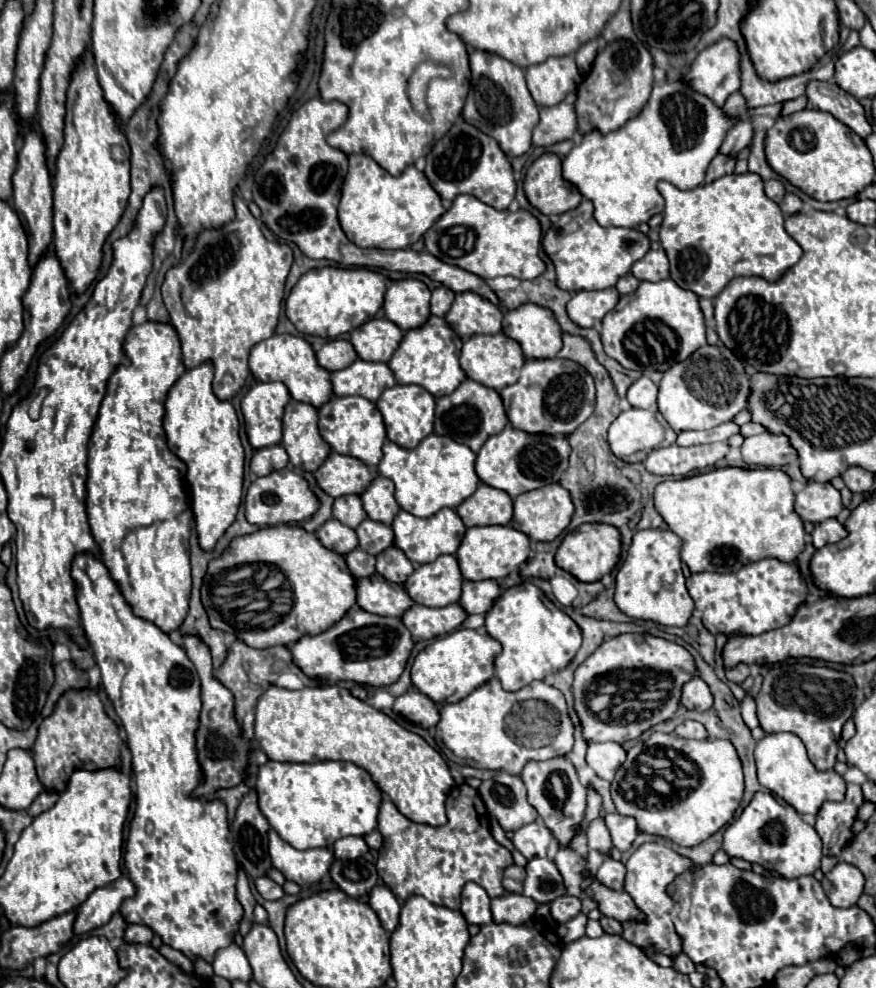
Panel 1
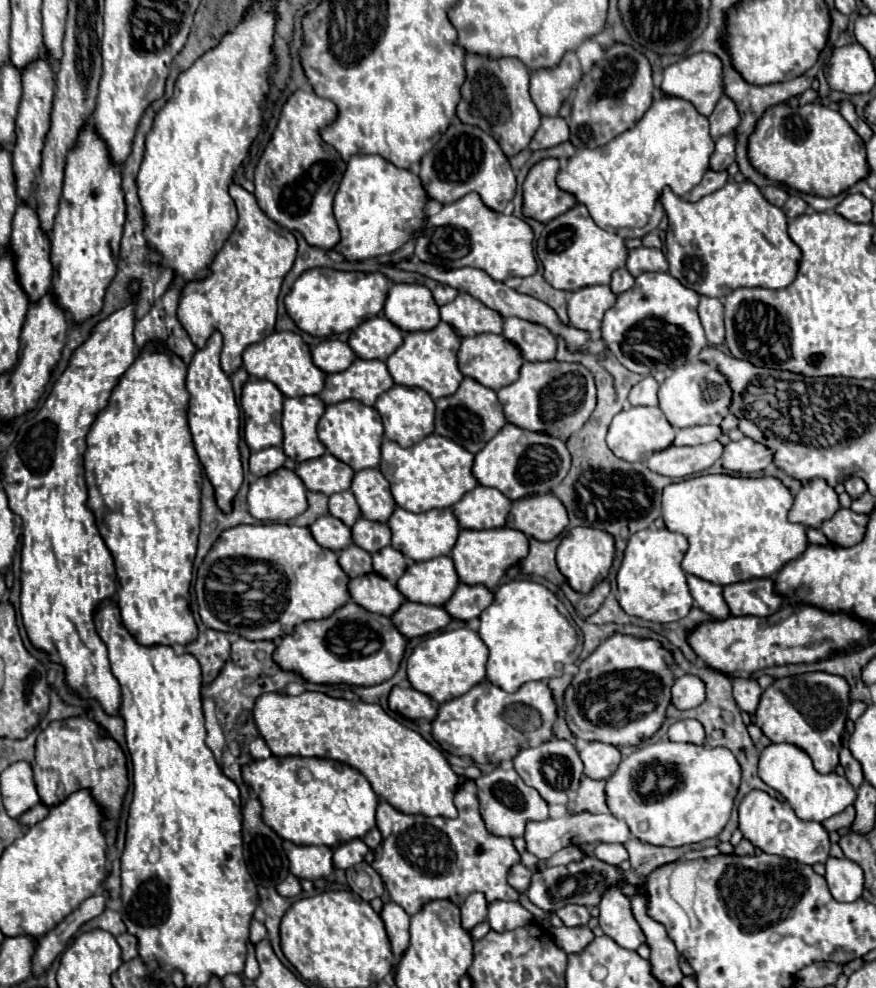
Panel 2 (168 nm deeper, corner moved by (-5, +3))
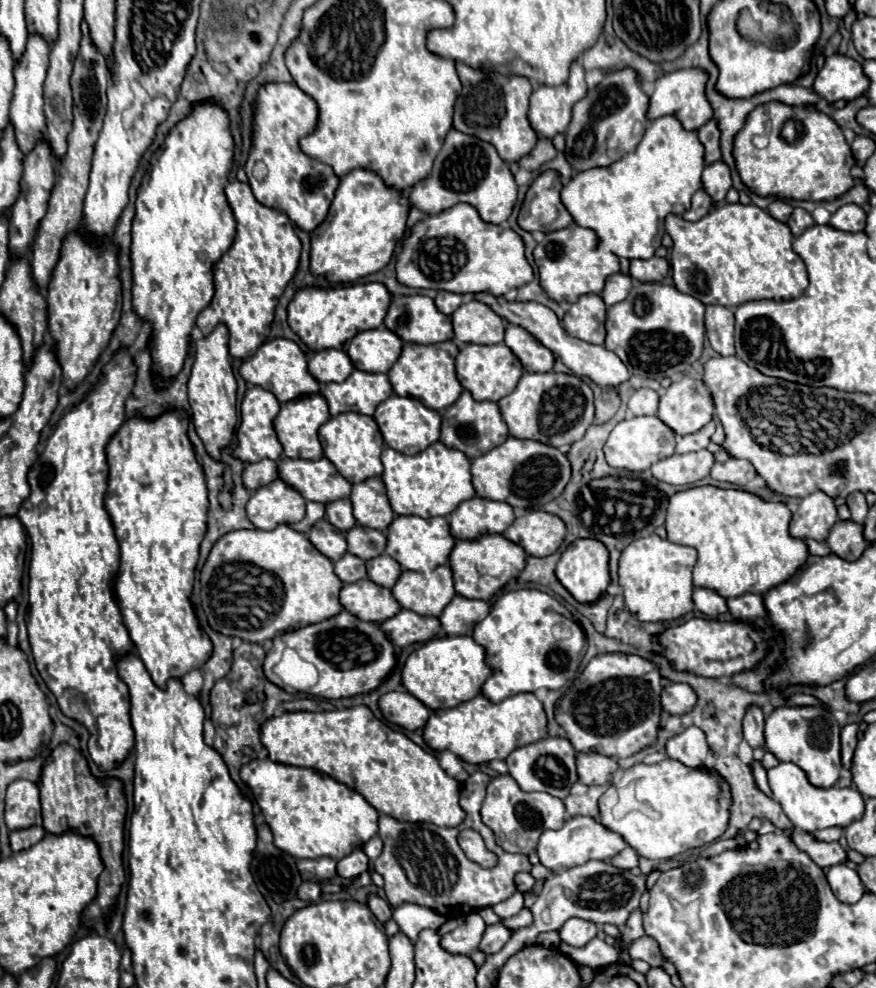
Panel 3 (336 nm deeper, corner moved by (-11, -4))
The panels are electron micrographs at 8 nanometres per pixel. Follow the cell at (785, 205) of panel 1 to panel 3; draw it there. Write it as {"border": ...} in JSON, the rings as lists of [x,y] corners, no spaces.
{"border":[[[794,209],[794,213],[792,213],[792,217],[790,217],[790,221],[788,221],[788,227],[790,227],[790,231],[792,231],[792,235],[802,235],[808,227],[812,227],[814,225],[814,219],[812,219],[812,215],[808,213],[808,211],[804,211],[804,209]]]}

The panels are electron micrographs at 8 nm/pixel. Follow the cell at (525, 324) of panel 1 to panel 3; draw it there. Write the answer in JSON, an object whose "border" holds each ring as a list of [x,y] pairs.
{"border":[[[508,325],[504,343],[518,357],[522,367],[530,373],[546,373],[554,367],[554,353],[544,347],[536,337],[532,337],[520,325]]]}

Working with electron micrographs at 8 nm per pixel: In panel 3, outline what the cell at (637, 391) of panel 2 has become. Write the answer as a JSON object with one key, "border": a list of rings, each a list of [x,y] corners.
{"border":[[[638,389],[630,401],[628,409],[638,415],[656,415],[658,413],[658,393],[652,389]]]}

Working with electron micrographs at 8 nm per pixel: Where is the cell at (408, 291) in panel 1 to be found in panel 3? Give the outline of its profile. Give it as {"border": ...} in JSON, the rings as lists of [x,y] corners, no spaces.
{"border":[[[402,295],[392,297],[384,325],[402,341],[442,343],[452,339],[452,321],[440,313],[430,297]]]}

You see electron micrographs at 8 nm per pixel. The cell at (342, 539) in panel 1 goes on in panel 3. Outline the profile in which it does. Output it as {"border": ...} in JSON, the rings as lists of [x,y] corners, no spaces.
{"border":[[[320,519],[320,521],[316,521],[312,525],[312,529],[308,533],[308,539],[330,561],[340,559],[346,553],[346,537],[344,537],[344,533],[336,531],[326,519]]]}

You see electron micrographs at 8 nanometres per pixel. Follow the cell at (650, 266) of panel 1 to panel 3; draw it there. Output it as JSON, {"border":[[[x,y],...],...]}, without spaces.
{"border":[[[652,257],[652,259],[636,259],[630,261],[630,277],[638,281],[662,281],[668,275],[668,261],[664,257]]]}

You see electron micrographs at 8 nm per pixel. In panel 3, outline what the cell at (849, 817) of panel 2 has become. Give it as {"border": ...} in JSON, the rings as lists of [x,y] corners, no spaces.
{"border":[[[830,827],[830,829],[822,829],[822,831],[814,831],[810,833],[816,841],[836,841],[840,839],[842,835],[842,829],[840,827]]]}

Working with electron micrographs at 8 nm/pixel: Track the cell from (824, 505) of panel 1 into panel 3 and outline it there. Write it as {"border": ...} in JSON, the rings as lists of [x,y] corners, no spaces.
{"border":[[[816,491],[800,501],[798,511],[792,515],[790,521],[790,535],[796,539],[826,541],[836,521],[838,513],[832,497],[822,491]]]}

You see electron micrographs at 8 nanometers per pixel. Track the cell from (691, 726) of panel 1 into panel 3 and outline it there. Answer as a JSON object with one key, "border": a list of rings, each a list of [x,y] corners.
{"border":[[[688,727],[684,733],[674,735],[666,743],[666,755],[692,769],[702,767],[708,755],[708,743],[704,733],[698,727]]]}

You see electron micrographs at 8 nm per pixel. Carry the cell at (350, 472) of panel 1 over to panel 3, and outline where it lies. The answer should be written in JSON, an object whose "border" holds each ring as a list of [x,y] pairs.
{"border":[[[284,457],[276,463],[276,467],[278,477],[296,489],[306,501],[330,503],[350,495],[352,485],[332,467],[326,457],[318,461]]]}

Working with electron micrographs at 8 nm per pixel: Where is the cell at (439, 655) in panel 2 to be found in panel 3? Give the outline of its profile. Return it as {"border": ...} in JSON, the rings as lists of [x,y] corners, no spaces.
{"border":[[[434,637],[408,655],[402,667],[402,685],[432,711],[456,707],[480,693],[482,683],[490,675],[484,659],[484,649],[472,637]]]}

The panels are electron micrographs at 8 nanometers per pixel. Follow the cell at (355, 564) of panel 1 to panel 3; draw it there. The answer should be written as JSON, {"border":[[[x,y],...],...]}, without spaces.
{"border":[[[346,553],[334,563],[334,571],[342,583],[356,583],[366,577],[366,565],[360,557]]]}

